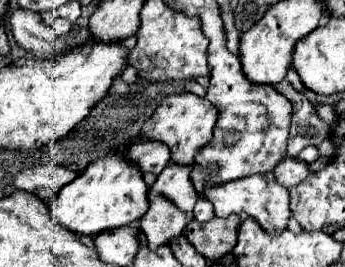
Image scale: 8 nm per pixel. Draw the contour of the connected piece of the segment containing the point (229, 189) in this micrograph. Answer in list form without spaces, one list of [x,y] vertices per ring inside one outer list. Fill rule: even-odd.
[[[256,174],[248,176],[246,180],[234,180],[228,184],[220,186],[210,186],[206,188],[206,198],[214,204],[214,214],[216,216],[230,216],[230,214],[244,214],[254,218],[266,232],[278,234],[286,228],[286,222],[290,218],[290,208],[288,208],[288,190],[282,188],[280,184],[274,182],[272,174]]]

